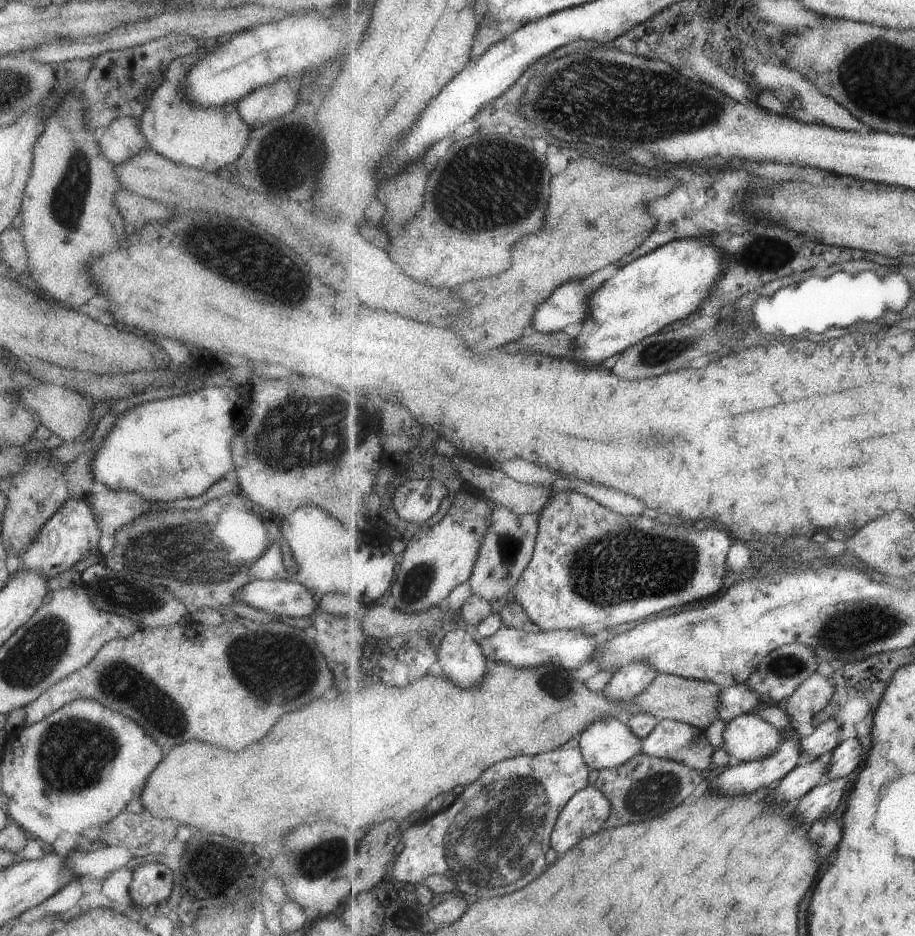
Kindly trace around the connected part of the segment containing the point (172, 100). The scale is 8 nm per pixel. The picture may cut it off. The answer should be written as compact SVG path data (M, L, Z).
M216 42L202 44L195 53L175 58L168 65L160 86L153 92L140 122L141 133L146 137L150 149L178 164L216 173L244 152L249 143L251 128L240 116L239 101L222 106L203 107L186 99L188 71L215 48Z

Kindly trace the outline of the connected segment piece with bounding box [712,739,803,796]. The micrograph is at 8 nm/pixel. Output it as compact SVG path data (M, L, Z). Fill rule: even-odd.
M802 739L800 743L785 740L779 752L771 757L729 767L712 783L712 788L728 796L770 791L800 764L802 747Z

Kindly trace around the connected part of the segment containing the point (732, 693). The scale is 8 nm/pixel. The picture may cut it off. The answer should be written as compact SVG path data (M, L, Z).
M744 683L733 687L725 687L721 695L719 719L731 723L741 714L752 713L757 708L769 705L768 698Z

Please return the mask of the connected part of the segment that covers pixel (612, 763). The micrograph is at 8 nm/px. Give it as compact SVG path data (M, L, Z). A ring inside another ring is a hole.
M617 717L593 722L580 736L583 755L593 770L613 769L644 750L645 740Z

